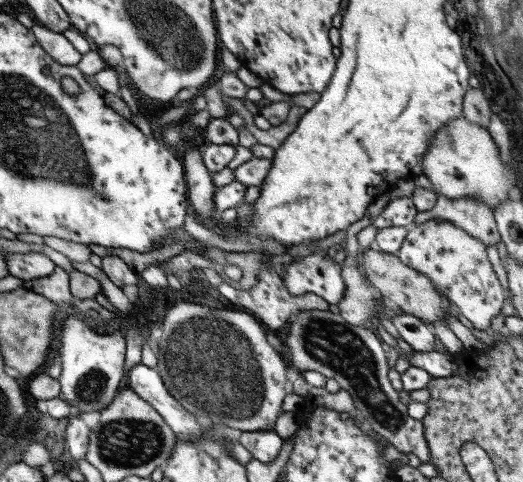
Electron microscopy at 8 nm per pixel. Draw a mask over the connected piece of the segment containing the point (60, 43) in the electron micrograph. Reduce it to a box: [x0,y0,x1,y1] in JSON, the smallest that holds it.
[30,24,82,68]

